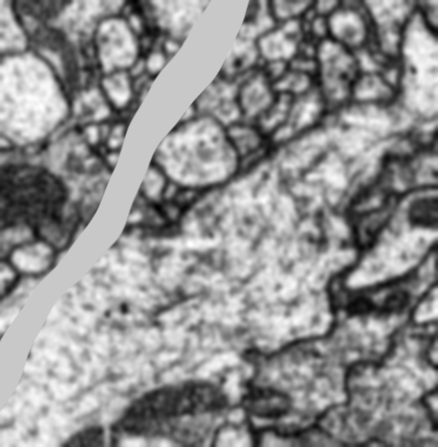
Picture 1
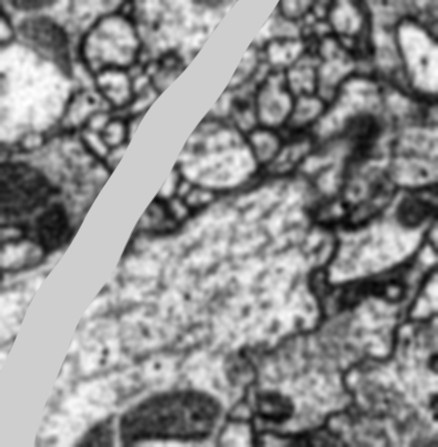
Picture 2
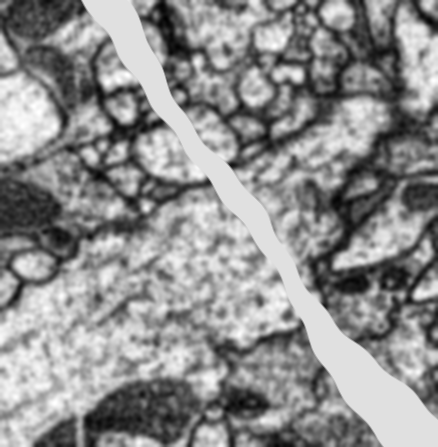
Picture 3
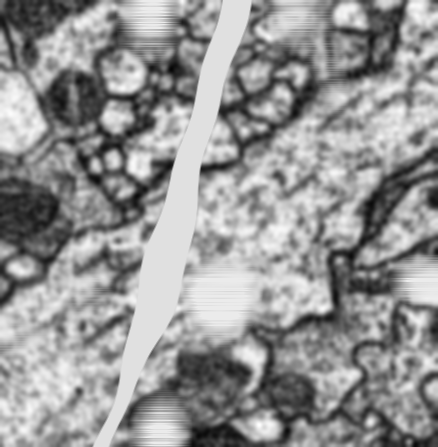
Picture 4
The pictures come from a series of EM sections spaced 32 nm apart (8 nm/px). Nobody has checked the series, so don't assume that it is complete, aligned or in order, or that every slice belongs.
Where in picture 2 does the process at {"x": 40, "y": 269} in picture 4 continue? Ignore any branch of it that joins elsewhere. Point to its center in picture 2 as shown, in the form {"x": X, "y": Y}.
{"x": 17, "y": 255}

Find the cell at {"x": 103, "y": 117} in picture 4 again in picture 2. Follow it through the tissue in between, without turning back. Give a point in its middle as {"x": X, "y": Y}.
{"x": 114, "y": 84}

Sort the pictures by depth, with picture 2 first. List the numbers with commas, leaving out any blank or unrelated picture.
2, 3, 1, 4

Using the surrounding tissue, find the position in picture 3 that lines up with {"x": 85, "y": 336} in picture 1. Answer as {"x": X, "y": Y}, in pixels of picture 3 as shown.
{"x": 65, "y": 330}

